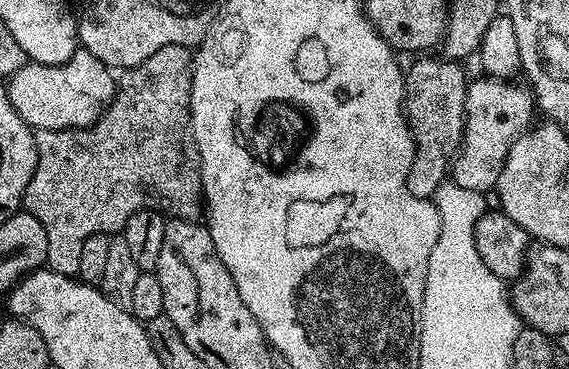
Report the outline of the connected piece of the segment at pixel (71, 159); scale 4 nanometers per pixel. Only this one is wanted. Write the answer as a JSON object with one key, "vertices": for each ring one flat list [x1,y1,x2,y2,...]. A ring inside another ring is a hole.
{"vertices":[[188,46,161,47,161,51,149,55,145,63,122,70,117,81,121,92,86,129,34,130,37,167,33,179,29,179,29,187,25,187,22,208,45,227,46,268,75,277,81,267,81,247,85,239,98,233,118,234,125,223,129,223,129,215,142,209,158,209,184,219,200,216,205,198,199,152,191,129,192,68,193,53]]}

